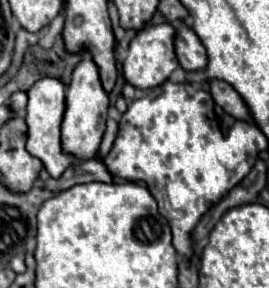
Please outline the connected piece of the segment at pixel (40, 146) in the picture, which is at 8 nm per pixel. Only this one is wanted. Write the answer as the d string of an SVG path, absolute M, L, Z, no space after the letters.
M41 78L31 86L31 90L27 90L27 94L29 94L27 116L25 116L25 122L29 126L27 150L35 158L39 158L45 164L51 178L57 180L71 164L77 162L77 158L73 154L67 154L61 148L61 122L63 122L63 112L65 112L65 84L57 78Z

